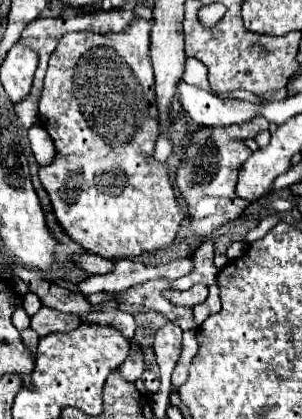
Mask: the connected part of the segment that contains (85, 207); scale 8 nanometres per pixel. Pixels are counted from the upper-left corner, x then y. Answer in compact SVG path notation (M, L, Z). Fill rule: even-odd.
M136 18L136 22L120 34L64 34L50 56L40 96L40 126L52 136L56 146L56 162L48 168L40 168L40 180L52 200L54 214L68 236L80 242L88 252L104 258L124 258L164 248L176 238L184 218L166 164L148 160L152 158L154 142L158 138L150 28L150 22Z

